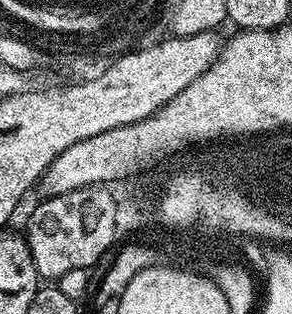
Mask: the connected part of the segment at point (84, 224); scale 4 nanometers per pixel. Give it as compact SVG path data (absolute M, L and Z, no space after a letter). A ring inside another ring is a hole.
M106 186L77 188L63 196L38 202L25 221L24 235L32 250L39 277L57 282L68 270L93 269L93 264L116 242L116 210L119 201Z

